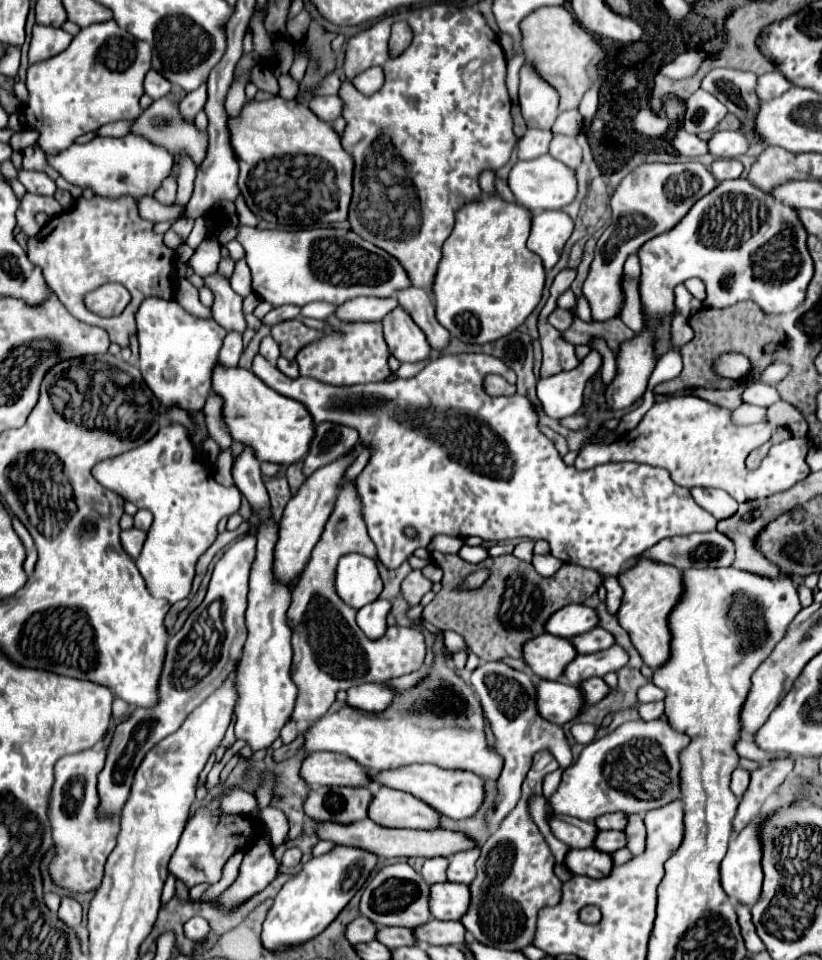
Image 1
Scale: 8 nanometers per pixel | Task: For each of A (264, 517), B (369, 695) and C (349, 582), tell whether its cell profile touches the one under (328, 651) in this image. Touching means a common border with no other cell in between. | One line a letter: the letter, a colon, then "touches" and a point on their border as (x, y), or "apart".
A: touches (292, 653)
B: touches (364, 683)
C: touches (334, 574)

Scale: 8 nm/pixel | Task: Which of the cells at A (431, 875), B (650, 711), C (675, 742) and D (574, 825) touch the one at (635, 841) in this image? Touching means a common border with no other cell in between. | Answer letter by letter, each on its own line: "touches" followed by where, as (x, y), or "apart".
A: apart
B: apart
C: touches (635, 813)
D: apart

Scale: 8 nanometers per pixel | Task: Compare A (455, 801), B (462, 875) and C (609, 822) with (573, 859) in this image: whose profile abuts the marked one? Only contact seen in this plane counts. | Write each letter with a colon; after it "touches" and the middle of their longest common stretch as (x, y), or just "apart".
A: apart
B: apart
C: apart

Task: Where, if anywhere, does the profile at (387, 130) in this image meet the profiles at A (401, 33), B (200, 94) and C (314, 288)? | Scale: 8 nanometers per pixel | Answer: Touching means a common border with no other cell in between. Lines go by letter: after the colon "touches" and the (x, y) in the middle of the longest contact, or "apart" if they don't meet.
A: touches (390, 36)
B: apart
C: touches (384, 251)

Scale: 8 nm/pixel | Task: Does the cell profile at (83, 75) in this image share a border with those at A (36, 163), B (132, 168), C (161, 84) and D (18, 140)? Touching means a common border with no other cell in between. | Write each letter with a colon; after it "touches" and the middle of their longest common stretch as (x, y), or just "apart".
A: touches (41, 149)
B: touches (61, 150)
C: touches (144, 78)
D: touches (33, 130)

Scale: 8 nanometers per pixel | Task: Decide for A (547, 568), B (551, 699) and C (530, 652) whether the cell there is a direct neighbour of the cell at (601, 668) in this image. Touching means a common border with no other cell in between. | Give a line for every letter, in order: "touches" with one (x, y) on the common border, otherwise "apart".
A: apart
B: touches (570, 684)
C: touches (567, 665)

